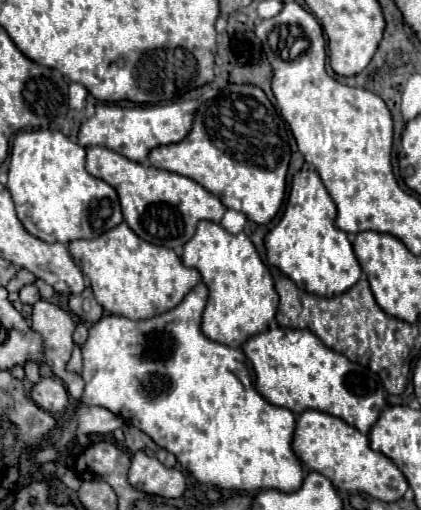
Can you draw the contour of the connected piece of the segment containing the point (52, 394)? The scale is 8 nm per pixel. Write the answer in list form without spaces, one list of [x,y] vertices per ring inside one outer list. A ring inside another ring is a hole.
[[[40,378],[30,390],[30,398],[48,412],[62,412],[70,404],[66,388],[54,378]]]

